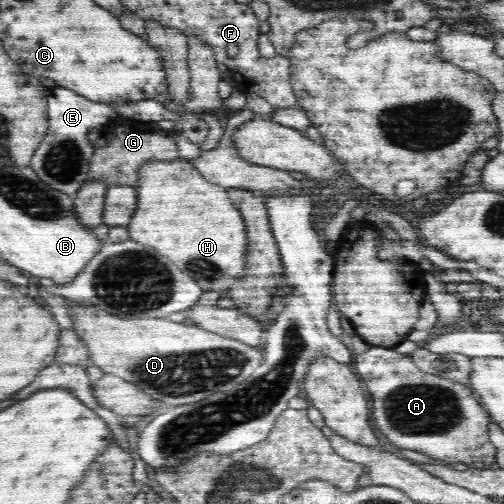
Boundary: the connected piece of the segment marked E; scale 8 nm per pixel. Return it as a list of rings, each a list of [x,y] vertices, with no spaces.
[[[60,86],[50,89],[50,94],[47,96],[47,107],[49,116],[48,132],[42,139],[40,146],[34,151],[30,166],[38,175],[39,180],[46,186],[54,191],[64,193],[64,195],[67,195],[74,201],[77,193],[80,191],[80,187],[85,186],[89,180],[88,169],[90,159],[92,158],[93,146],[86,136],[88,136],[92,128],[103,130],[103,126],[108,124],[118,114],[110,108],[109,103],[88,100],[76,92]]]

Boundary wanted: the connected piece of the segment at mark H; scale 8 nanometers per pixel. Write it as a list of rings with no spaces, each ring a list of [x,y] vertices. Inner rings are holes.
[[[177,159],[145,161],[137,169],[137,208],[129,222],[130,239],[153,248],[166,256],[184,274],[201,285],[202,290],[215,290],[223,294],[234,278],[240,277],[245,264],[245,225],[240,212],[229,200],[227,188],[208,181],[190,161]]]

